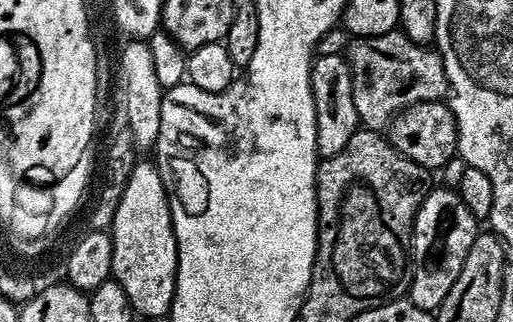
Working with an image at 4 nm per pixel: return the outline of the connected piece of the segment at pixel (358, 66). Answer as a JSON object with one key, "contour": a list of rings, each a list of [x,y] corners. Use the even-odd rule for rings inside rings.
{"contour":[[[393,31],[373,37],[352,37],[346,50],[352,72],[352,98],[365,129],[384,131],[399,113],[419,101],[447,98],[446,67],[439,53],[427,44],[412,41],[404,32]]]}

